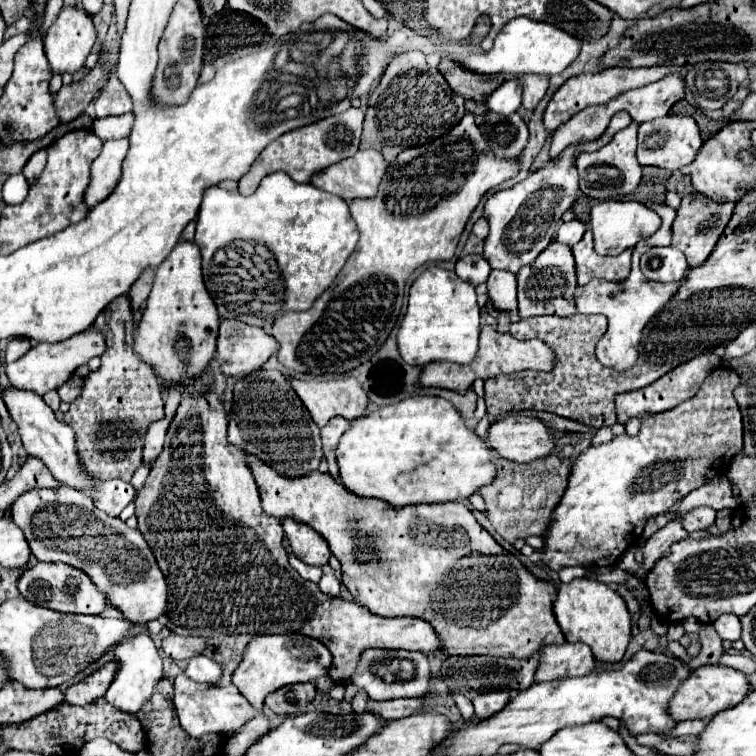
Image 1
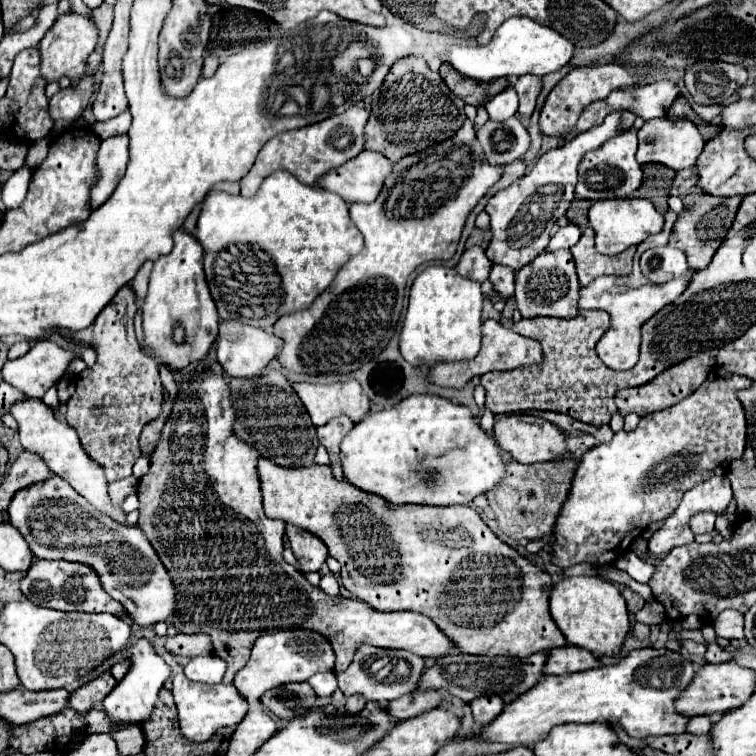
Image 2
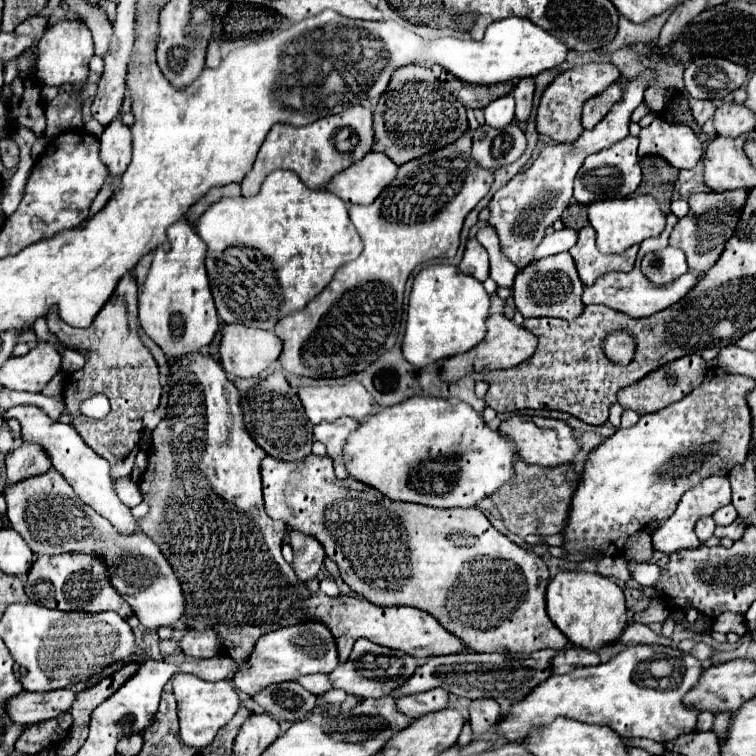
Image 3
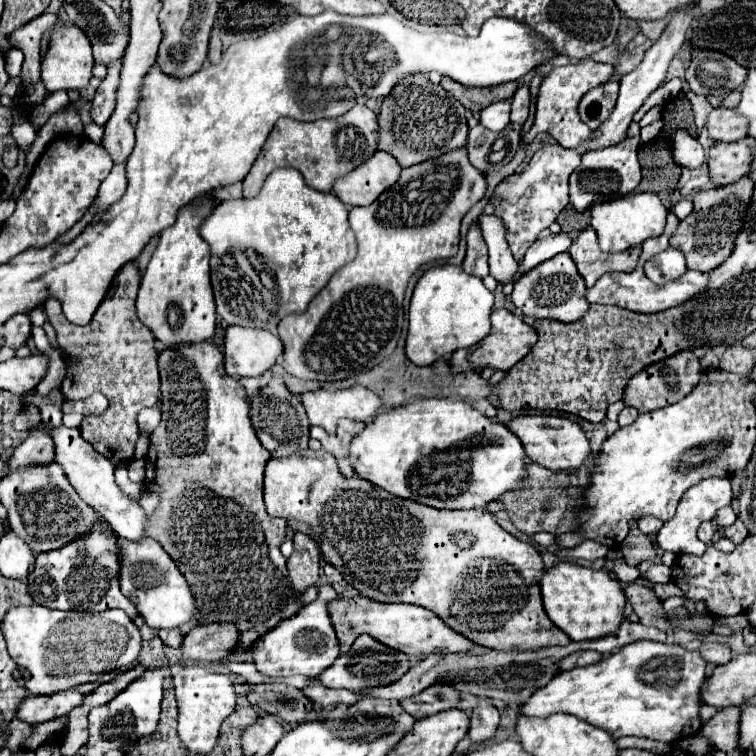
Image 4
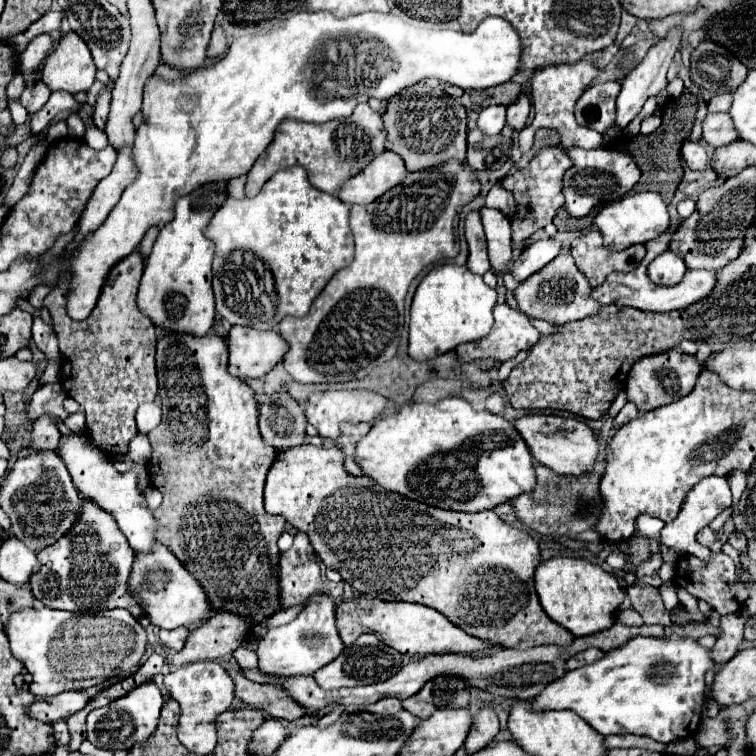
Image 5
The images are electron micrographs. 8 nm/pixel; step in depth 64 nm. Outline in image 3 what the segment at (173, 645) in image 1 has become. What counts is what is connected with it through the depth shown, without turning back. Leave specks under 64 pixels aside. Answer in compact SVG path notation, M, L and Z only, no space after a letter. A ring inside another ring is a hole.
M188 630L180 640L178 640L180 650L186 656L192 656L196 660L200 658L212 658L220 654L220 642L216 638L216 632L212 630Z

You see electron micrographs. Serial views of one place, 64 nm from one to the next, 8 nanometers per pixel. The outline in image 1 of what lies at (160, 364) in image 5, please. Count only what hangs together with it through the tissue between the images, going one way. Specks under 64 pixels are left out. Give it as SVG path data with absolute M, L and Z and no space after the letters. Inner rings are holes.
M210 390L204 394L184 394L178 412L168 428L164 450L154 462L146 486L136 498L138 530L146 538L166 582L168 606L166 628L180 636L200 636L206 640L210 658L222 666L218 686L228 686L244 648L260 634L304 634L320 640L332 654L328 676L342 684L346 682L368 648L404 648L432 654L440 650L440 640L432 626L420 618L380 618L368 612L358 602L346 602L324 594L318 584L304 580L288 562L282 546L284 530L278 518L264 514L258 498L258 488L246 464L246 452L228 444L228 418L222 402Z

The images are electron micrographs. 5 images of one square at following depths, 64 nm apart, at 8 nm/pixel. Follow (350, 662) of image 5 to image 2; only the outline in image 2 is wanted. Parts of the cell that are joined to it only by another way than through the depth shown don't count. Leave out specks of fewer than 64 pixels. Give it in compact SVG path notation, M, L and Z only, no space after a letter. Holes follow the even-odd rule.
M360 646L356 652L356 660L350 664L348 670L336 674L338 688L344 692L344 696L362 694L364 698L386 704L390 700L396 700L404 694L412 694L418 690L418 682L424 674L424 658L416 656L406 650L384 650L376 646Z

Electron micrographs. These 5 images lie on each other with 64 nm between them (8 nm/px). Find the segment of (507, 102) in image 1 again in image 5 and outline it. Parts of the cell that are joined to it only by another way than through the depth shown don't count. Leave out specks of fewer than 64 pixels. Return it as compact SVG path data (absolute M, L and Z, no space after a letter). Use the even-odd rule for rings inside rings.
M498 104L498 106L488 106L480 112L478 116L478 128L486 134L486 136L496 136L502 132L506 124L506 106Z

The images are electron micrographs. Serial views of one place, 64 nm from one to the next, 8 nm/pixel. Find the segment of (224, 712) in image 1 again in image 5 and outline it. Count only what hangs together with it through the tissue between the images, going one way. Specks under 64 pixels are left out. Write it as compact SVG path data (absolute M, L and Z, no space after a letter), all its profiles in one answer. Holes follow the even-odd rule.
M194 662L164 676L164 686L180 704L177 737L190 752L210 754L216 746L216 718L232 706L234 682L218 662Z

